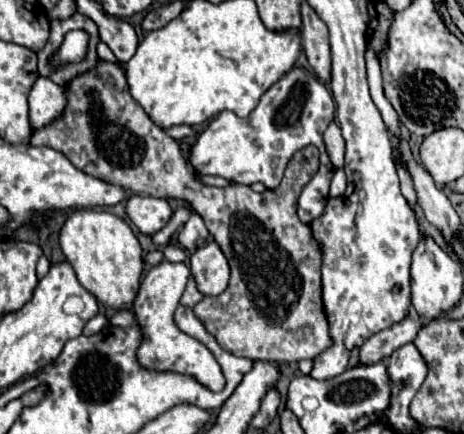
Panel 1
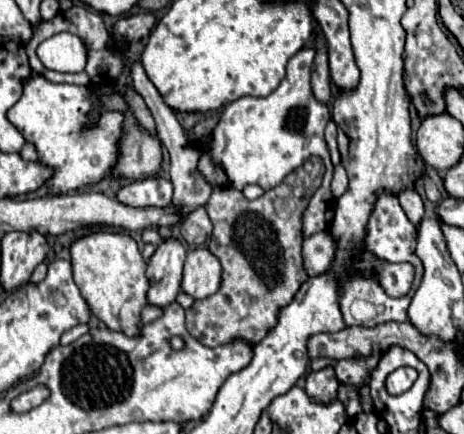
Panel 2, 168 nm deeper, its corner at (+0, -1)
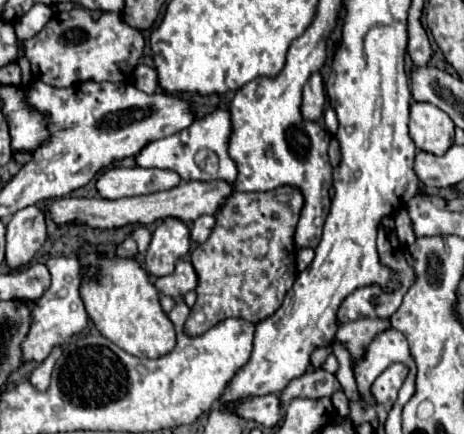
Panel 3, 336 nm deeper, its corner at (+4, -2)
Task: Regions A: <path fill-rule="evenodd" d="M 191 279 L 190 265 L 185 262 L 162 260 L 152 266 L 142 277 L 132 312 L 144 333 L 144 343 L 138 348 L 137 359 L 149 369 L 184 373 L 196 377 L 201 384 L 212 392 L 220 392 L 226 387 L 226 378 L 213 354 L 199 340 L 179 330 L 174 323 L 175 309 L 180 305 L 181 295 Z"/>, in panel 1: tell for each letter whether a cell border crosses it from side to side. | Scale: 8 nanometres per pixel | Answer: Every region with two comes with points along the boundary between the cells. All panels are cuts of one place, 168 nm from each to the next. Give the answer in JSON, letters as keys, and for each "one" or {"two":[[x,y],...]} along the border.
{"A":"one"}

